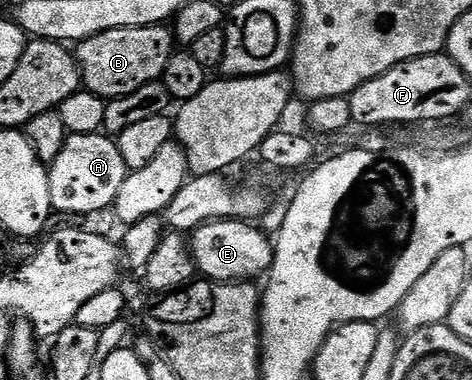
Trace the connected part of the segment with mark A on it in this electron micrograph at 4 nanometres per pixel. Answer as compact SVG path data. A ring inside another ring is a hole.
M106 133L68 134L67 143L61 148L57 160L49 163L49 196L51 209L63 214L95 214L98 210L114 207L117 192L121 192L121 184L125 184L129 171L125 160L121 160L119 143Z

